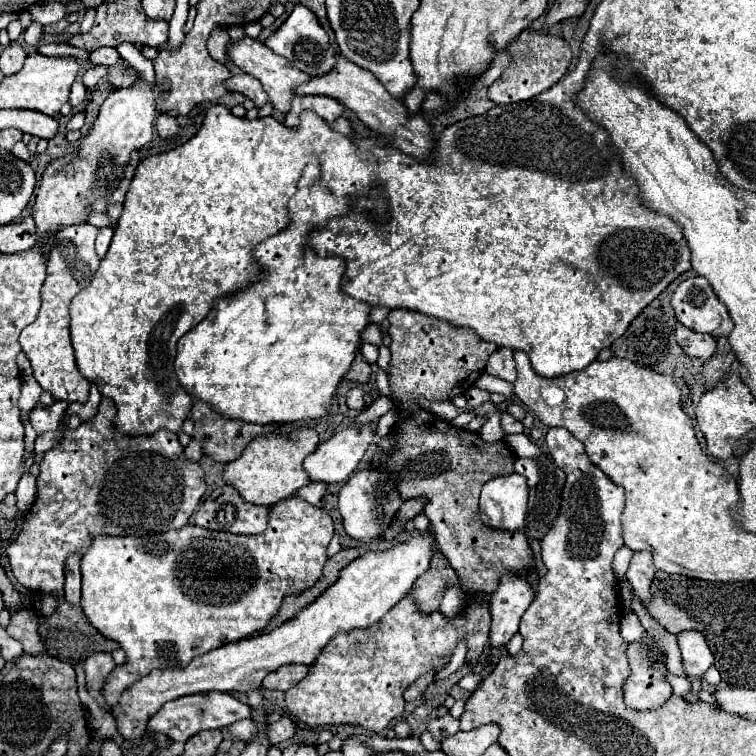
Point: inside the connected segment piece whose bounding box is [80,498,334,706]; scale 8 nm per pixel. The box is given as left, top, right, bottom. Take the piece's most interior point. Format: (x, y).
(167, 598)

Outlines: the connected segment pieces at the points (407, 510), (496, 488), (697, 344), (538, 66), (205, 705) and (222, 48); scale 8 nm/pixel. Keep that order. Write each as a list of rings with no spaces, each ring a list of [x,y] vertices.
[[[424,498],[406,500],[406,502],[402,504],[402,508],[398,510],[398,514],[396,514],[396,518],[394,518],[394,522],[392,522],[390,530],[386,532],[386,540],[394,540],[400,532],[404,532],[406,522],[408,522],[408,520],[412,520],[414,516],[418,516],[418,514],[424,510],[424,504],[426,504],[426,500],[424,500]]]
[[[520,474],[500,476],[484,484],[480,494],[480,518],[496,530],[520,530],[526,522],[528,486]]]
[[[682,324],[676,326],[676,342],[680,344],[680,348],[688,356],[700,358],[702,362],[706,362],[716,352],[716,338],[714,336],[710,336],[710,334],[696,334],[696,332],[688,330]]]
[[[524,30],[514,44],[508,46],[508,54],[512,56],[512,64],[500,74],[500,78],[488,86],[488,98],[494,104],[512,104],[512,102],[522,102],[530,100],[536,94],[548,90],[552,84],[556,84],[568,70],[572,52],[570,46],[566,44],[564,38],[550,34],[548,30]]]
[[[206,692],[206,694],[192,694],[192,696],[184,696],[172,702],[166,702],[160,712],[156,712],[150,722],[148,722],[148,730],[150,732],[160,732],[166,734],[168,738],[176,740],[176,742],[186,742],[188,738],[192,738],[194,734],[202,732],[202,730],[212,730],[212,728],[228,728],[230,724],[234,724],[236,720],[242,718],[250,718],[250,706],[242,704],[240,700],[236,700],[232,694],[228,692]]]
[[[216,28],[212,34],[210,34],[210,40],[208,40],[208,52],[214,60],[218,62],[224,62],[228,60],[228,32],[226,28]]]

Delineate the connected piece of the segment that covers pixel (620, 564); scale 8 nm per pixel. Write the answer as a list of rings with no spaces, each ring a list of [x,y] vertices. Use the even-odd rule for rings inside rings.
[[[622,546],[616,556],[614,556],[614,574],[618,580],[626,580],[626,570],[628,570],[628,564],[630,564],[630,558],[632,558],[632,550]]]

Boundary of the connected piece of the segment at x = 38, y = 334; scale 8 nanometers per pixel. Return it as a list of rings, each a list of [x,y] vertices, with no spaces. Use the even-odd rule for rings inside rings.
[[[76,224],[76,226],[66,226],[56,232],[52,250],[50,250],[50,262],[46,270],[46,280],[42,286],[42,308],[38,318],[28,324],[22,334],[20,334],[20,346],[26,352],[36,382],[42,386],[42,390],[50,392],[54,400],[64,400],[64,402],[86,402],[88,400],[88,390],[90,382],[80,376],[74,360],[74,350],[70,344],[70,314],[68,306],[72,298],[88,286],[92,280],[94,272],[98,270],[100,258],[94,250],[94,238],[98,234],[96,226],[90,224]]]

